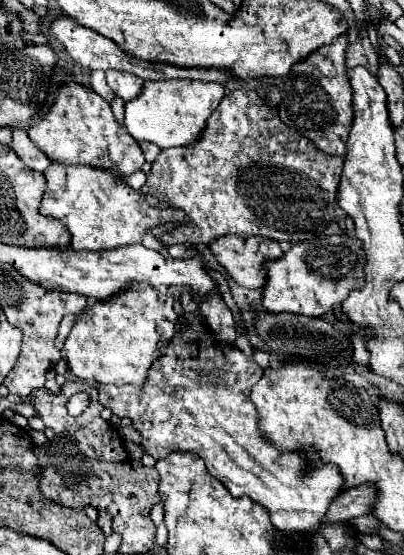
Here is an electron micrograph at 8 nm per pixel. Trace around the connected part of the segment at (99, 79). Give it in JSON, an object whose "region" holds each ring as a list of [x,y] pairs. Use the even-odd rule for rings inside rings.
{"region":[[[93,71],[93,75],[91,75],[91,89],[95,93],[99,93],[107,103],[115,101],[113,89],[109,89],[109,85],[105,83],[105,73],[103,71]]]}

